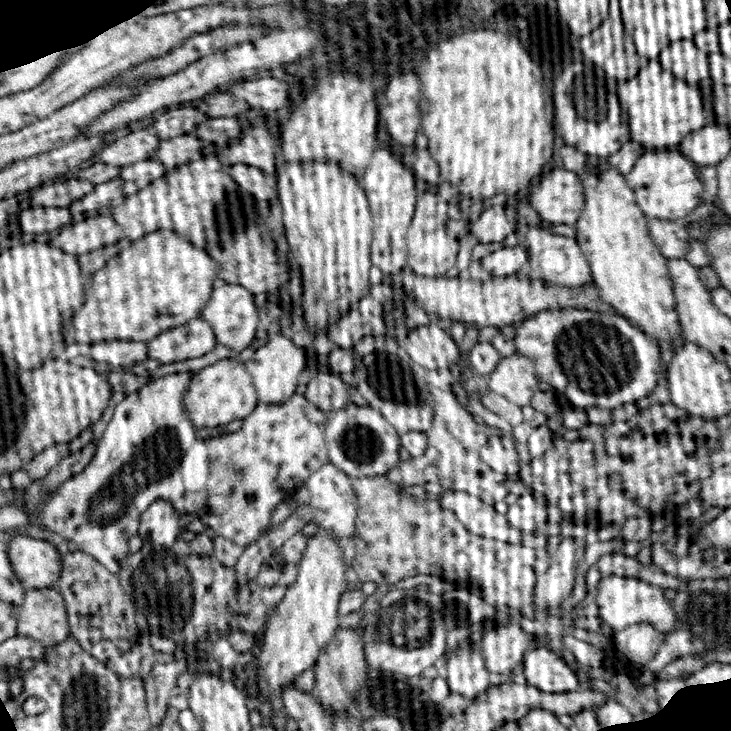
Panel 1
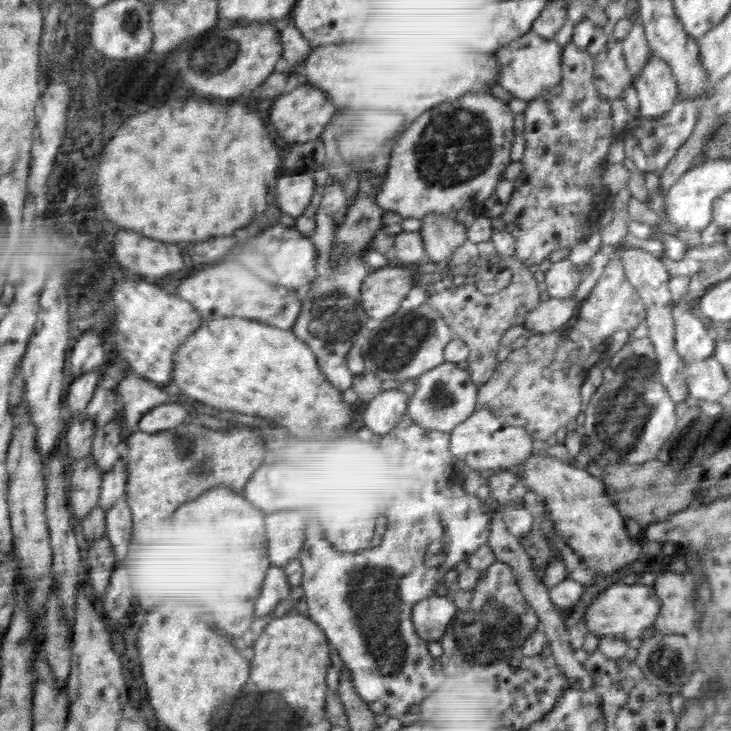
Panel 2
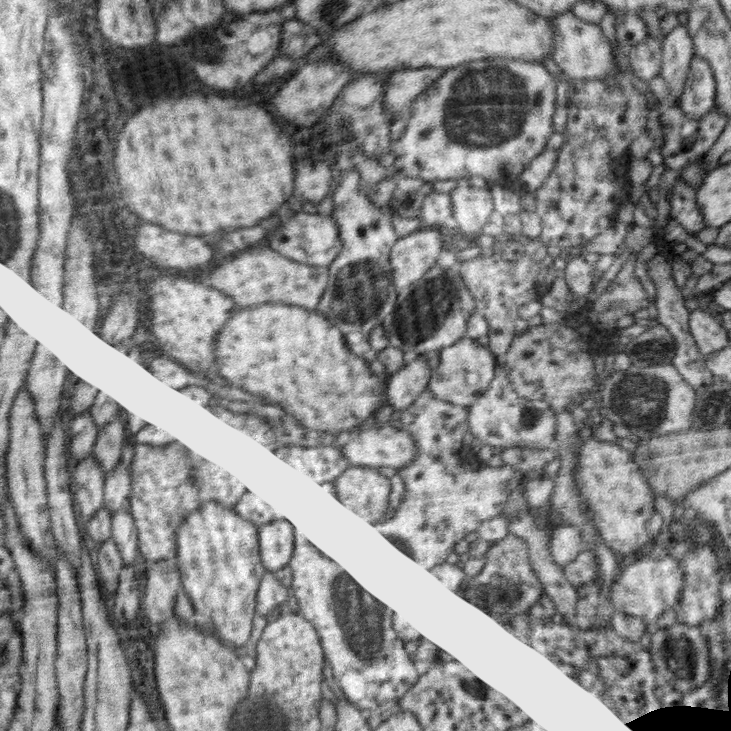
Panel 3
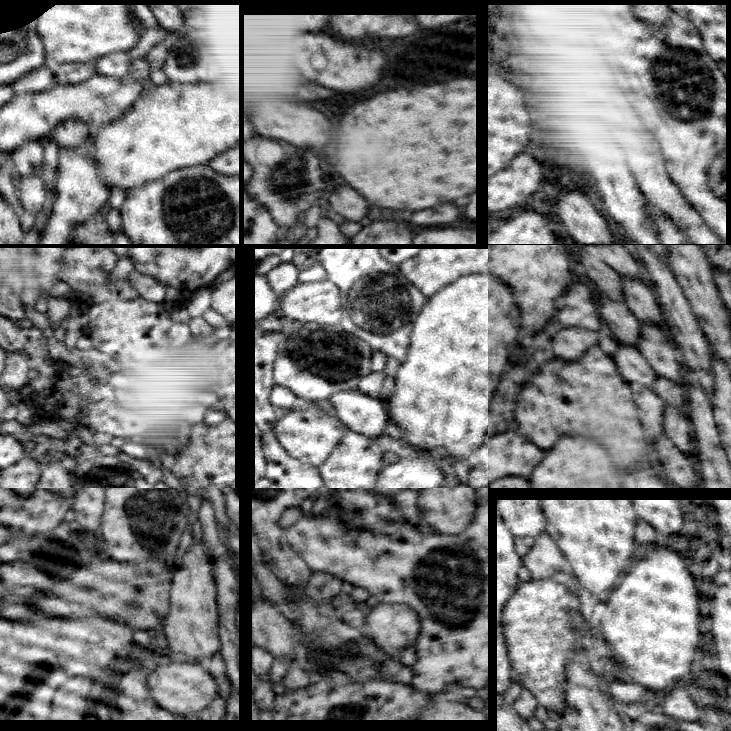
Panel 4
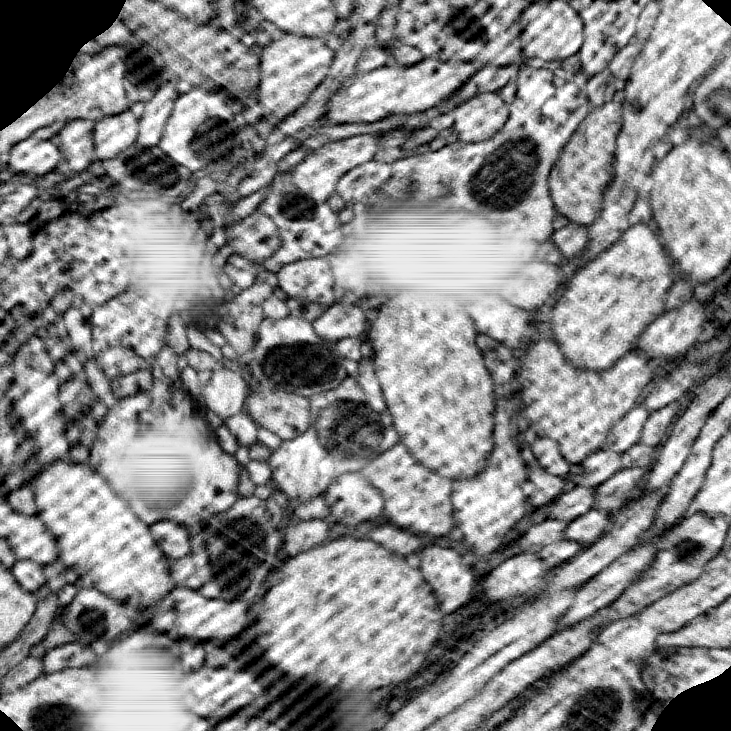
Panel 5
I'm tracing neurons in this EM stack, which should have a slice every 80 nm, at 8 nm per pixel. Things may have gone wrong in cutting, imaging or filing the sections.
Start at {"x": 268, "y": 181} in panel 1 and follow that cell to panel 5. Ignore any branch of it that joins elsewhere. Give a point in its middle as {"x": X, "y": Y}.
{"x": 546, "y": 451}

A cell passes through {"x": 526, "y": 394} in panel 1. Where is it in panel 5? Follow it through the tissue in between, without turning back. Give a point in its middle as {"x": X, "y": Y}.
{"x": 223, "y": 392}

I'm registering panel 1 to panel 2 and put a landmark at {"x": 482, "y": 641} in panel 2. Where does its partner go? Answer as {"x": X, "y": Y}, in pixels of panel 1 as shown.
{"x": 154, "y": 592}

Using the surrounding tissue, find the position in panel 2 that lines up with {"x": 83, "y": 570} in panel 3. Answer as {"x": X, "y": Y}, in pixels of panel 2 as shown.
{"x": 76, "y": 555}

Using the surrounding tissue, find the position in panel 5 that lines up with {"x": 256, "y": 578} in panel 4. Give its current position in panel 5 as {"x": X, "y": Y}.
{"x": 329, "y": 135}

